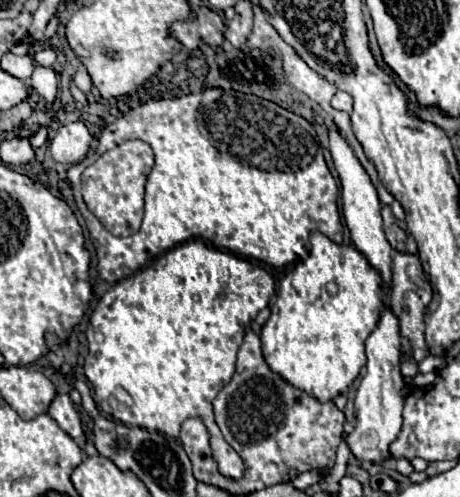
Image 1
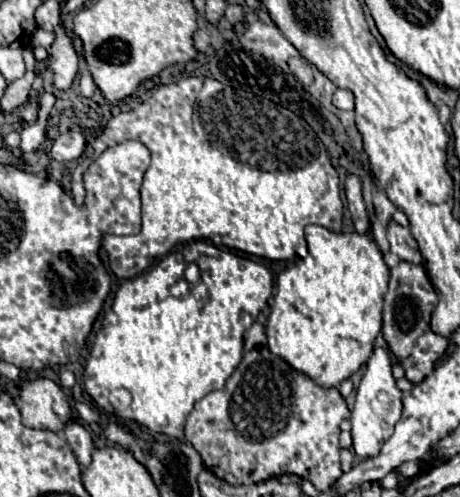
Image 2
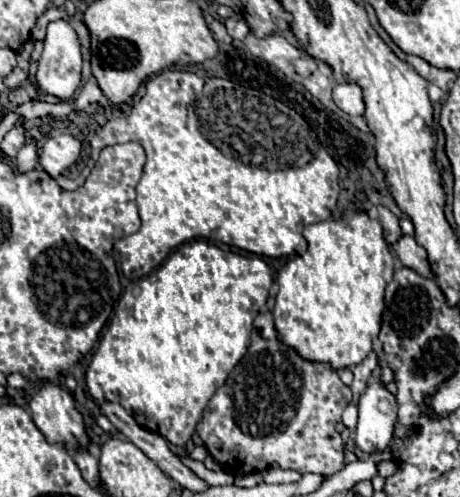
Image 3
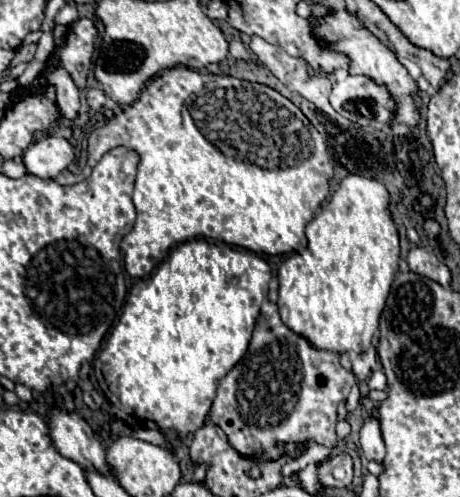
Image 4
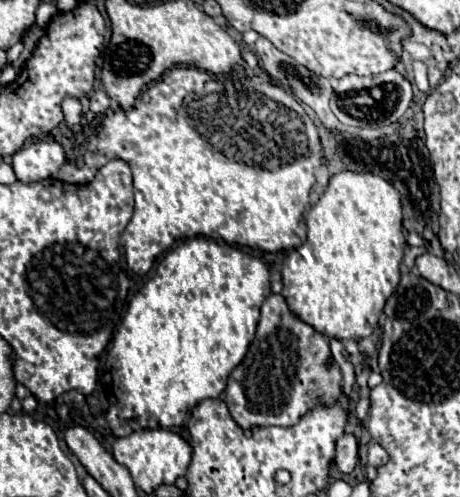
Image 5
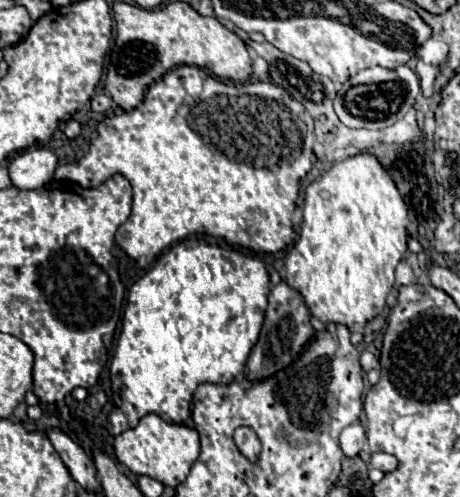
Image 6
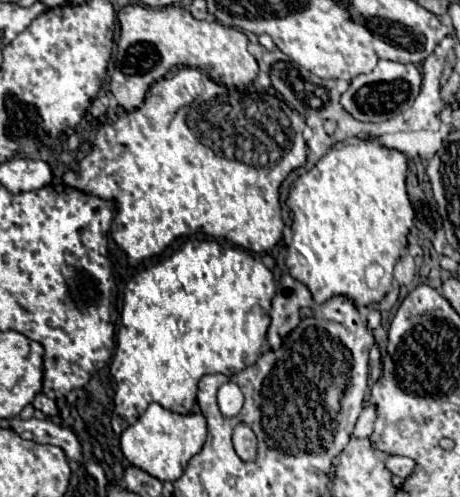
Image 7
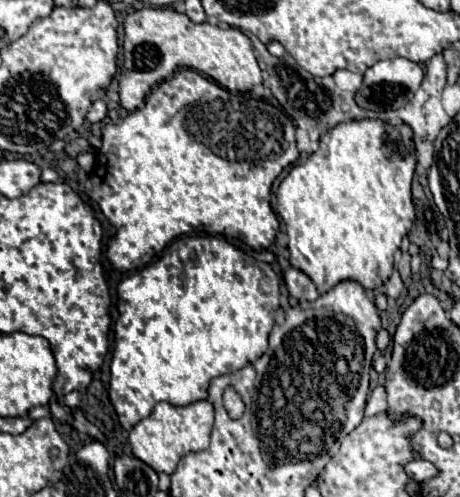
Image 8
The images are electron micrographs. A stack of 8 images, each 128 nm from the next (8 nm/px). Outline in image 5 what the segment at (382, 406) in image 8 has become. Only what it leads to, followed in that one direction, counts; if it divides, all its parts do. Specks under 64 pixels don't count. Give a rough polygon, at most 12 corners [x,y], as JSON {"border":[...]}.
{"border":[[352,434],[336,442],[334,466],[350,474],[358,464],[358,444]]}

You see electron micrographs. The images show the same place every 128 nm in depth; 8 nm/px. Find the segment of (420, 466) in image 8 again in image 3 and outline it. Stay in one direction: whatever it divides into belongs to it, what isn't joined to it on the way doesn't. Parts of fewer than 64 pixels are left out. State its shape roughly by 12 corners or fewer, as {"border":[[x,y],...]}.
{"border":[[380,380],[358,400],[356,448],[390,446],[398,402]]}

